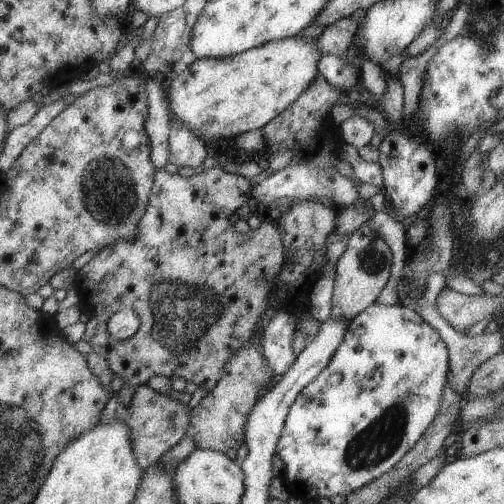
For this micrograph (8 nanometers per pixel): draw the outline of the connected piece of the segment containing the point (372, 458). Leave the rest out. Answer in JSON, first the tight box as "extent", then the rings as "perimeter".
{"extent":[275,302,449,499],"perimeter":[[[378,302],[368,306],[360,314],[357,314],[347,324],[346,334],[340,346],[334,351],[328,366],[316,375],[293,400],[281,430],[275,453],[283,462],[282,480],[304,484],[309,494],[320,499],[329,499],[332,496],[348,496],[354,490],[362,488],[383,474],[386,474],[417,442],[424,431],[432,424],[438,414],[443,399],[444,387],[447,385],[449,375],[449,352],[435,328],[432,328],[410,305],[384,305]]]}

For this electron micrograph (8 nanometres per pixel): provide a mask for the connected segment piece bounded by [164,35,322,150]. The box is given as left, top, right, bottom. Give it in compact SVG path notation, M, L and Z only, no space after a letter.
M298 35L273 40L231 57L196 59L183 73L174 75L170 86L164 90L172 114L171 124L172 120L179 121L212 150L217 146L218 140L230 140L250 130L261 130L294 103L319 75L317 64L322 54L315 42L316 40L309 41Z

